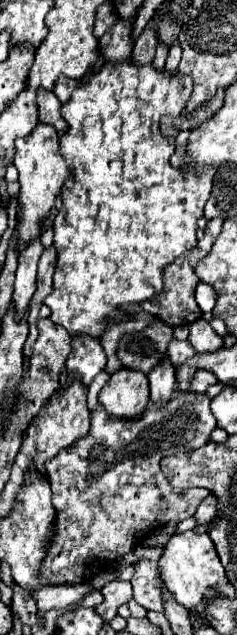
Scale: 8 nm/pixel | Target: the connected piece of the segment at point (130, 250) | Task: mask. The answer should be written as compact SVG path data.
M131 61L121 63L121 65L111 65L105 63L101 65L99 73L95 73L87 85L77 87L69 99L69 103L65 103L61 107L61 115L67 121L67 131L65 135L61 135L59 145L61 145L61 155L65 157L65 161L69 163L69 177L61 189L61 201L63 207L55 217L55 249L57 249L57 267L55 267L55 281L53 281L53 293L45 299L45 305L51 309L51 321L63 325L69 335L89 335L95 339L101 339L101 335L105 333L107 325L111 323L119 323L119 321L127 321L127 313L121 309L123 305L129 303L143 303L145 299L153 299L153 295L157 295L157 291L161 291L163 287L163 279L161 279L161 271L173 263L173 259L177 259L179 255L191 251L197 243L197 221L203 217L203 207L211 195L211 187L213 187L213 175L216 174L216 168L207 167L207 169L193 169L193 167L181 166L179 168L171 167L169 159L175 151L175 139L173 137L165 137L165 145L149 145L151 139L155 139L161 131L159 131L159 121L163 115L169 115L173 118L179 117L184 108L176 108L179 105L187 105L191 97L191 79L189 75L167 75L165 71L159 73L155 71L153 65L143 65L143 67L135 67Z

